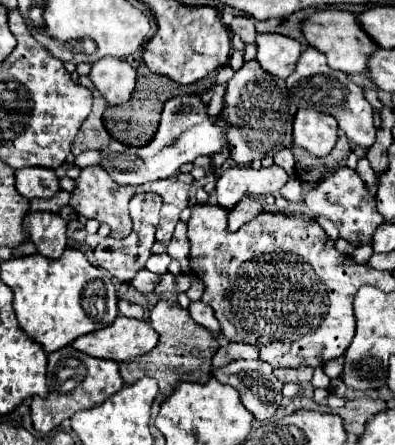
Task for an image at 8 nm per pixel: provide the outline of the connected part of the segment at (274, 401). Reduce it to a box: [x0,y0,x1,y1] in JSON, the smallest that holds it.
[213,359,281,419]

